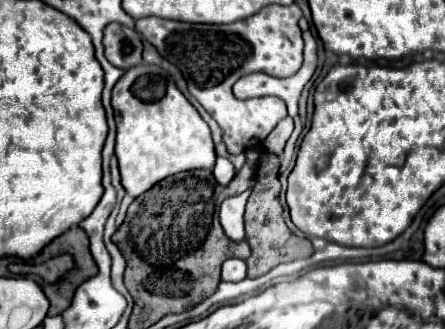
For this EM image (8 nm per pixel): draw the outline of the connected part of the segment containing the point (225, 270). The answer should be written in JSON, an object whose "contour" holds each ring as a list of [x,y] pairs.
{"contour":[[[228,259],[222,265],[222,281],[242,281],[246,277],[246,263],[242,259]]]}

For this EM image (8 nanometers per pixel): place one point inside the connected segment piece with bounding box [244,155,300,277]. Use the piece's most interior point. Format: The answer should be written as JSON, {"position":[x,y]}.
{"position":[267,232]}

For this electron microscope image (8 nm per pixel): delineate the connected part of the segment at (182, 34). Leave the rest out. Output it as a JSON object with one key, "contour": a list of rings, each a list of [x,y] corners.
{"contour":[[[268,5],[262,11],[228,25],[196,25],[170,21],[160,17],[144,17],[136,21],[136,31],[156,47],[156,51],[176,65],[188,81],[190,95],[216,119],[222,129],[224,143],[230,153],[242,153],[254,143],[262,143],[266,135],[284,119],[286,105],[278,97],[258,97],[240,101],[232,95],[232,85],[246,73],[262,71],[274,77],[290,77],[302,65],[302,31],[298,19],[302,11],[292,5]]]}

